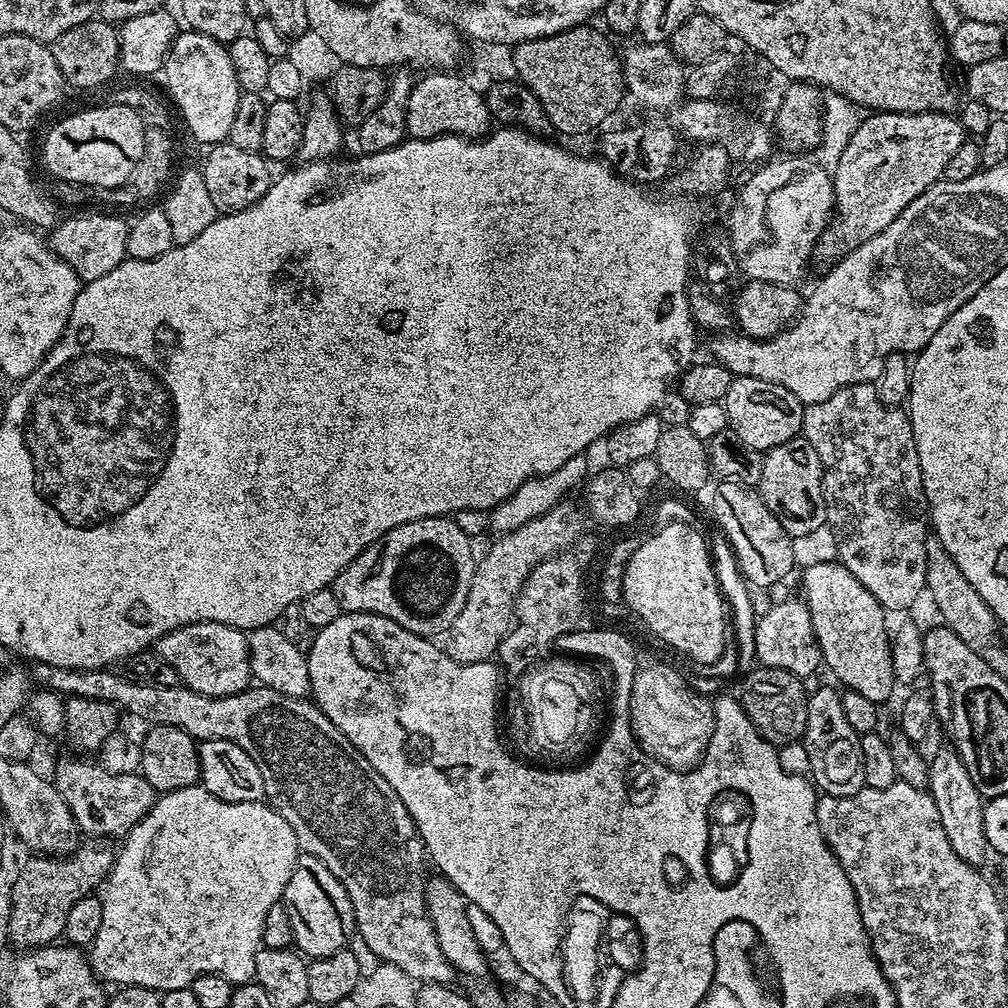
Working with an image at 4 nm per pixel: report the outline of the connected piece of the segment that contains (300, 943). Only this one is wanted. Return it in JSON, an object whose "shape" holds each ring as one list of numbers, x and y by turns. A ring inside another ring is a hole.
{"shape":[[307,854,297,855,296,865,290,874,290,882,286,882,282,897,284,908,290,914,290,926,294,926,294,944,305,957,329,956,349,943,350,937,356,932,354,906,338,878,326,870,326,866,318,858]]}

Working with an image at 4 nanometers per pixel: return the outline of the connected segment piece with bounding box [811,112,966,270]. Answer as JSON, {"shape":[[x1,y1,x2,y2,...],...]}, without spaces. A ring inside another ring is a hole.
{"shape":[[874,112,863,117,832,171,832,188,835,190,834,215,814,246,811,263,817,264,820,270,835,268,838,261,858,250,862,242,870,242,870,238,882,234,882,230,886,230,886,226,890,226,890,222,894,222,894,218,898,218,898,214,902,214,902,210,906,210,906,206,914,198,920,197,943,177,946,164,965,141,963,126,951,113]]}

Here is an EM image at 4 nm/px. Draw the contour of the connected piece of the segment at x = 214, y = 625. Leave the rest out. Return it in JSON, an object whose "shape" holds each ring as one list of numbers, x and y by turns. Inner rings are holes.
{"shape":[[194,622,166,633,162,639,156,641,154,650,167,664,174,666,174,670,180,675,180,683,185,688,203,696,233,696,243,692,253,683,248,637,241,629,231,628,218,622]]}

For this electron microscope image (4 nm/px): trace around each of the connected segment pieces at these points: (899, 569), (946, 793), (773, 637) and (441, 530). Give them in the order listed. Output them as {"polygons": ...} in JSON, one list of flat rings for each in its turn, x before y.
{"polygons":[[[875,383,870,384,851,384,842,390,838,390,834,394,830,394,830,398,826,398,826,402,818,402,817,404,809,404,804,410,804,427,802,429,803,439,810,442,810,446,814,446,814,450,818,450,818,458,822,458,822,466,824,467,824,505,826,506,826,514,828,515,826,524,830,529,832,527,832,536,836,539,836,552,839,563,846,566,846,570,850,570,850,574,854,574,854,578,858,578,858,582,862,582,862,586,866,586,866,590,870,590,870,594,874,594,874,598,883,606,889,613,900,612,903,608,908,608,916,599,919,598,920,592,925,591,924,583,926,582,926,538,930,535,930,521,928,519,928,502,924,498,924,479,922,478,922,466,918,462,918,446,914,442,914,430,911,422,908,421,907,411,901,410,899,407,892,407,884,404,880,397,878,387]],[[946,744,938,749,935,755,931,755,927,791,935,800,939,817,942,818,942,828,946,831,955,852,973,867,981,867,986,854,989,855,990,852,984,832,984,798,974,786,955,745]],[[803,599,784,600,764,613,755,621,755,663,765,668,781,668,801,678,809,678,822,668,820,643,816,640,810,610]],[[447,516,418,518,414,522,406,522,402,526,394,526,394,530,382,534,382,538,378,538,370,546,366,546,366,550,362,550,362,554,358,554,358,558,354,558,354,562,350,562,350,566,346,566,340,571,338,578,330,587,334,598,338,598,338,606,341,613,369,612,370,614,378,614,379,616,385,616,394,622,398,622,398,626,402,626,419,636,440,638,447,633,448,627,454,622,454,618,458,618,458,614,462,614,462,606,466,606,466,594,470,594,470,582,474,578,474,570,476,569,476,561,478,559,477,553,472,553,472,544,474,544,473,537,464,533,456,524,455,519]]]}

